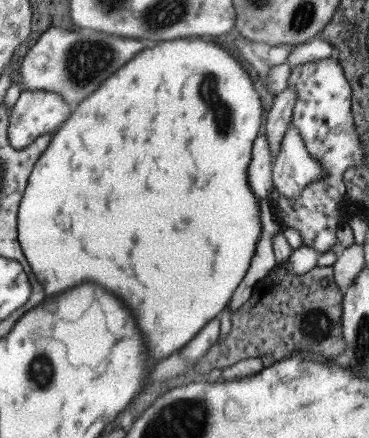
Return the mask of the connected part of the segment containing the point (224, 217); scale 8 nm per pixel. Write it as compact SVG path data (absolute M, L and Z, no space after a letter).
M193 38L169 40L157 44L155 48L141 50L129 64L123 64L123 68L111 74L93 94L83 99L77 109L69 114L69 118L56 130L49 146L43 151L29 175L18 211L18 241L27 263L39 283L43 285L45 296L60 296L65 290L85 280L103 284L111 292L121 296L139 318L138 326L144 334L149 355L147 359L151 363L159 362L173 352L177 354L211 319L228 306L233 293L249 271L252 258L255 257L263 231L262 210L261 199L253 193L249 185L249 164L253 140L259 136L261 126L263 104L249 72L229 50L215 42L203 42Z

